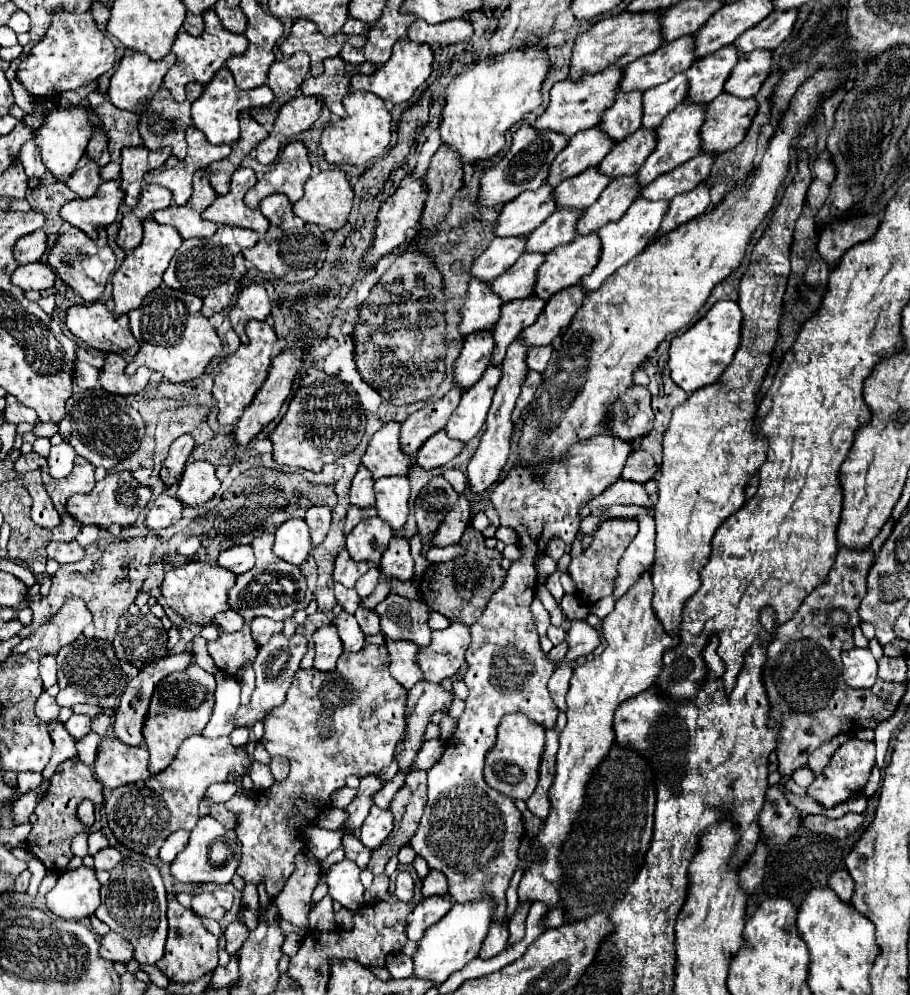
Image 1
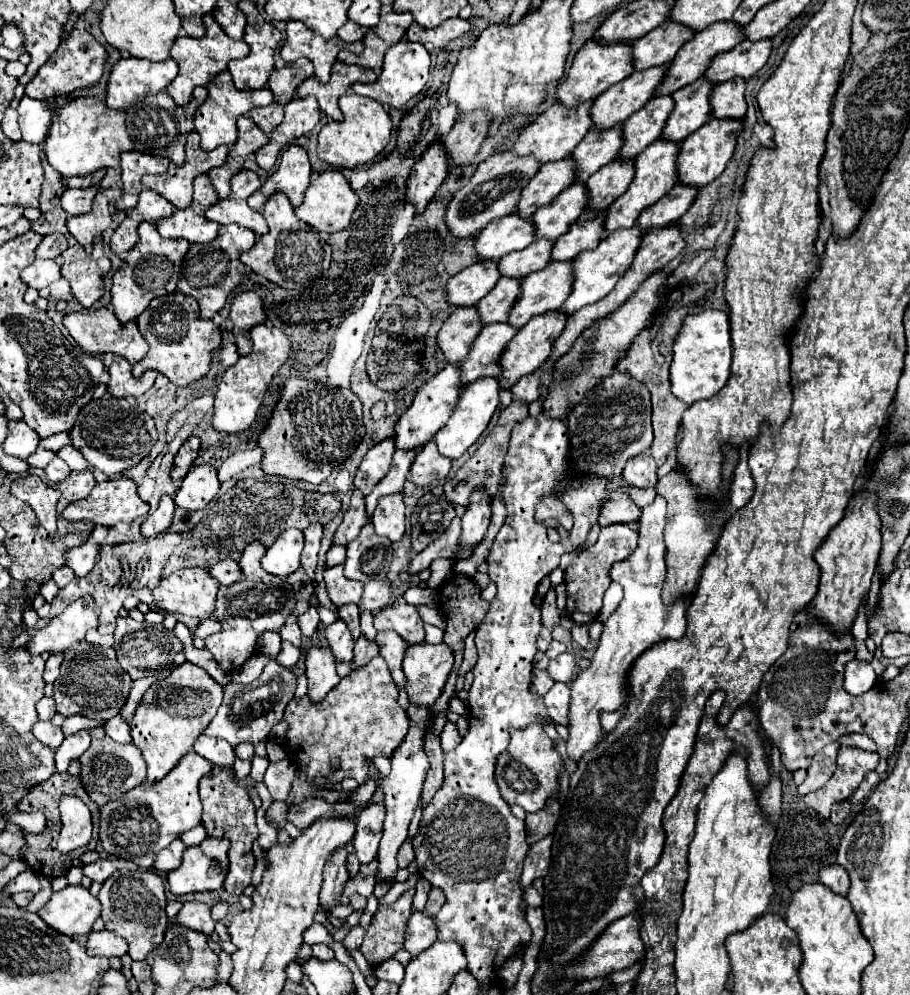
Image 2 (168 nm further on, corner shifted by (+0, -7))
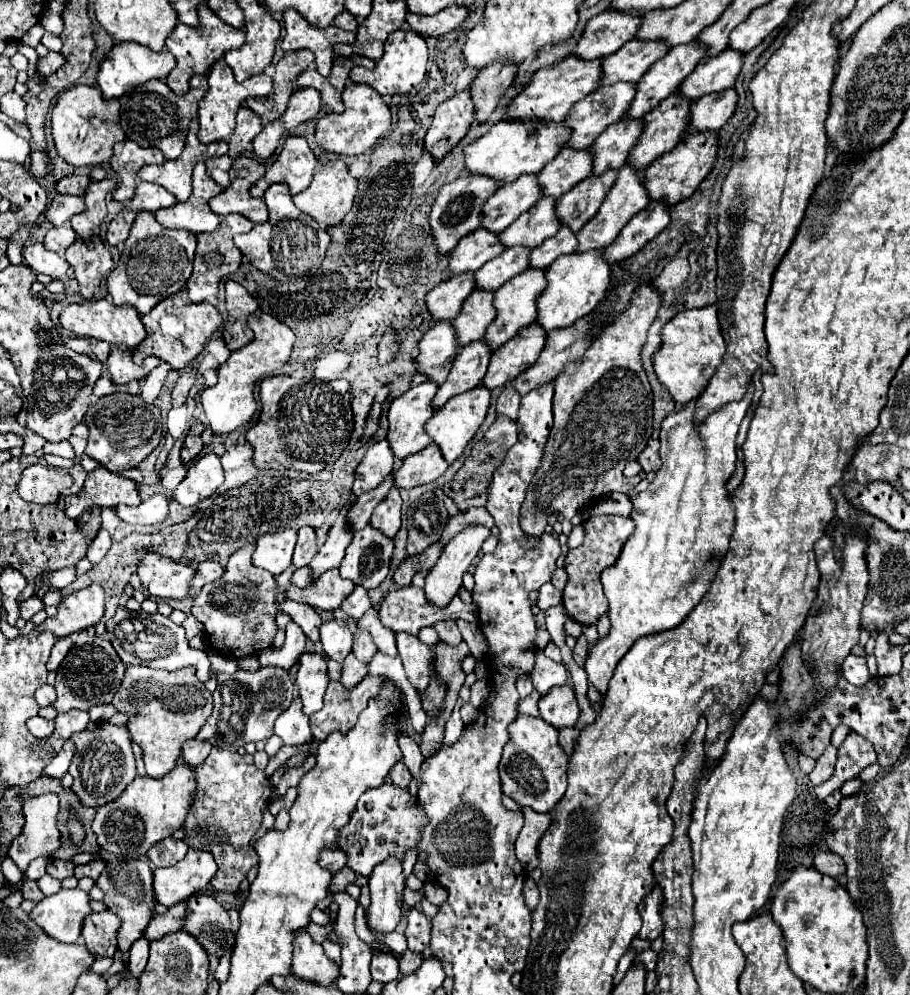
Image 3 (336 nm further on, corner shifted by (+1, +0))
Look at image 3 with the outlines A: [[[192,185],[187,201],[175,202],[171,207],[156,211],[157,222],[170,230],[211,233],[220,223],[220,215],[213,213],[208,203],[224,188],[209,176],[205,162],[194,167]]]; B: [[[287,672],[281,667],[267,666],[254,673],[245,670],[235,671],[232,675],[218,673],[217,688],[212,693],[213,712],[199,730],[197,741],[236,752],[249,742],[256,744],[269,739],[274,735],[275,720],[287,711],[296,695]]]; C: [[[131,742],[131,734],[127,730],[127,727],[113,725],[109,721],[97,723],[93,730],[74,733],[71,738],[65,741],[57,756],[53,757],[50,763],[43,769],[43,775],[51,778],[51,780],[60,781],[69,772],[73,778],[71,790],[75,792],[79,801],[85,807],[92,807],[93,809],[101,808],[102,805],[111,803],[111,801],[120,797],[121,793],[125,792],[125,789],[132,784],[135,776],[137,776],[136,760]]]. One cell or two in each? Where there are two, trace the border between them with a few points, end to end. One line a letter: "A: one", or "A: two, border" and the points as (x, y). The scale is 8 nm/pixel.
A: one
B: one
C: two, border (70, 738), (74, 749), (68, 771)

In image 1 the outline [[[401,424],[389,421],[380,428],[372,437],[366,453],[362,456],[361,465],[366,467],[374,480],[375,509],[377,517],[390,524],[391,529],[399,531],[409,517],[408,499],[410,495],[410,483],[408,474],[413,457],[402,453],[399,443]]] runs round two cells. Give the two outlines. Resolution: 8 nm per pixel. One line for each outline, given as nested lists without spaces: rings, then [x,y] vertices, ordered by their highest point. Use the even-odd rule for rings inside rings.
[[[389,421],[369,442],[361,465],[370,471],[372,480],[395,475],[408,476],[414,459],[402,453],[399,443],[400,432],[401,424]]]
[[[408,476],[382,477],[374,482],[375,509],[377,517],[399,531],[409,517],[408,499],[410,483]]]

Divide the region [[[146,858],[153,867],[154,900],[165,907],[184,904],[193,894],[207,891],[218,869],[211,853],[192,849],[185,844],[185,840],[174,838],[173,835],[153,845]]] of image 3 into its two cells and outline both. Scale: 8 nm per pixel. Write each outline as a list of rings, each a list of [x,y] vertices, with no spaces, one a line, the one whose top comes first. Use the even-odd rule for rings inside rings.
[[[172,835],[153,845],[149,849],[146,858],[153,868],[169,867],[182,861],[182,858],[186,857],[189,848],[185,844],[185,840],[174,838]]]
[[[189,848],[186,857],[175,865],[153,868],[155,902],[165,907],[184,904],[193,894],[209,889],[217,869],[211,853]]]

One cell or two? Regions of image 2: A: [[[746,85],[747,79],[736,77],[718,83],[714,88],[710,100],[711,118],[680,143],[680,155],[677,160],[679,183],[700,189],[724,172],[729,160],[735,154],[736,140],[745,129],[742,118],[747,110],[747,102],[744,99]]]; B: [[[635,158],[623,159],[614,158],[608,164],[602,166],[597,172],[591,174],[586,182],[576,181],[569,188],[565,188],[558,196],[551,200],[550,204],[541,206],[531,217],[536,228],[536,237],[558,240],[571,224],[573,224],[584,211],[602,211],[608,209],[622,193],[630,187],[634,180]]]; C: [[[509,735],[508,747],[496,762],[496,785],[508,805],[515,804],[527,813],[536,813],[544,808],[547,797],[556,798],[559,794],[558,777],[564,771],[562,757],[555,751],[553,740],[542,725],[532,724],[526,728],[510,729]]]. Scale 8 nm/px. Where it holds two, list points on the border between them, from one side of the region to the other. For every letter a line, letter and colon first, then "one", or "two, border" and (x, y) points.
A: two, border (711, 117), (726, 117), (741, 119)
B: two, border (585, 182), (588, 193), (587, 209)
C: one

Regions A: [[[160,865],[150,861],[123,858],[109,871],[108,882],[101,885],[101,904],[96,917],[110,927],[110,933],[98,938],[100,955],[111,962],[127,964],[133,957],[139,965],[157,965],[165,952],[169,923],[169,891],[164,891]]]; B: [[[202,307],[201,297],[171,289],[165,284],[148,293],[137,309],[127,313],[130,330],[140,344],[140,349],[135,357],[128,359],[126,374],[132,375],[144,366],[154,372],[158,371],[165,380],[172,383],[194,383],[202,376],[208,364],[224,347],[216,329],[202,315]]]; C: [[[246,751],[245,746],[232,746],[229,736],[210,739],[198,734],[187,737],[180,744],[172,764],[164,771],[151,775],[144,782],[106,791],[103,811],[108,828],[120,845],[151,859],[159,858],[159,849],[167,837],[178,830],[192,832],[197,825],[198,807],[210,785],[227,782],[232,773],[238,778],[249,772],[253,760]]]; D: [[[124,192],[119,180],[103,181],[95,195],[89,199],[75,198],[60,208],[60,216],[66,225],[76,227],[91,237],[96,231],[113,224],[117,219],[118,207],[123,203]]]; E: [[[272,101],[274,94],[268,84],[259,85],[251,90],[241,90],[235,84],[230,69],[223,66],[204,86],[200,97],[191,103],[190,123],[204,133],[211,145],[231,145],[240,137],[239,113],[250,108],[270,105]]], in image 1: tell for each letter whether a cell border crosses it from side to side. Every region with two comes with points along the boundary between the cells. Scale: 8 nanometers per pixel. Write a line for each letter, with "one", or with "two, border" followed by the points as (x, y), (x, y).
A: two, border (110, 930), (123, 936), (132, 945), (133, 956)
B: one
C: one
D: one
E: one

